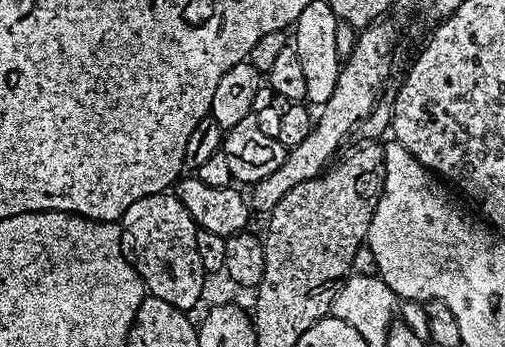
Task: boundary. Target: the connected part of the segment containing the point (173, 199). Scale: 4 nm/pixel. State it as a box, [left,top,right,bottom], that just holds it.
[120,191,208,313]

